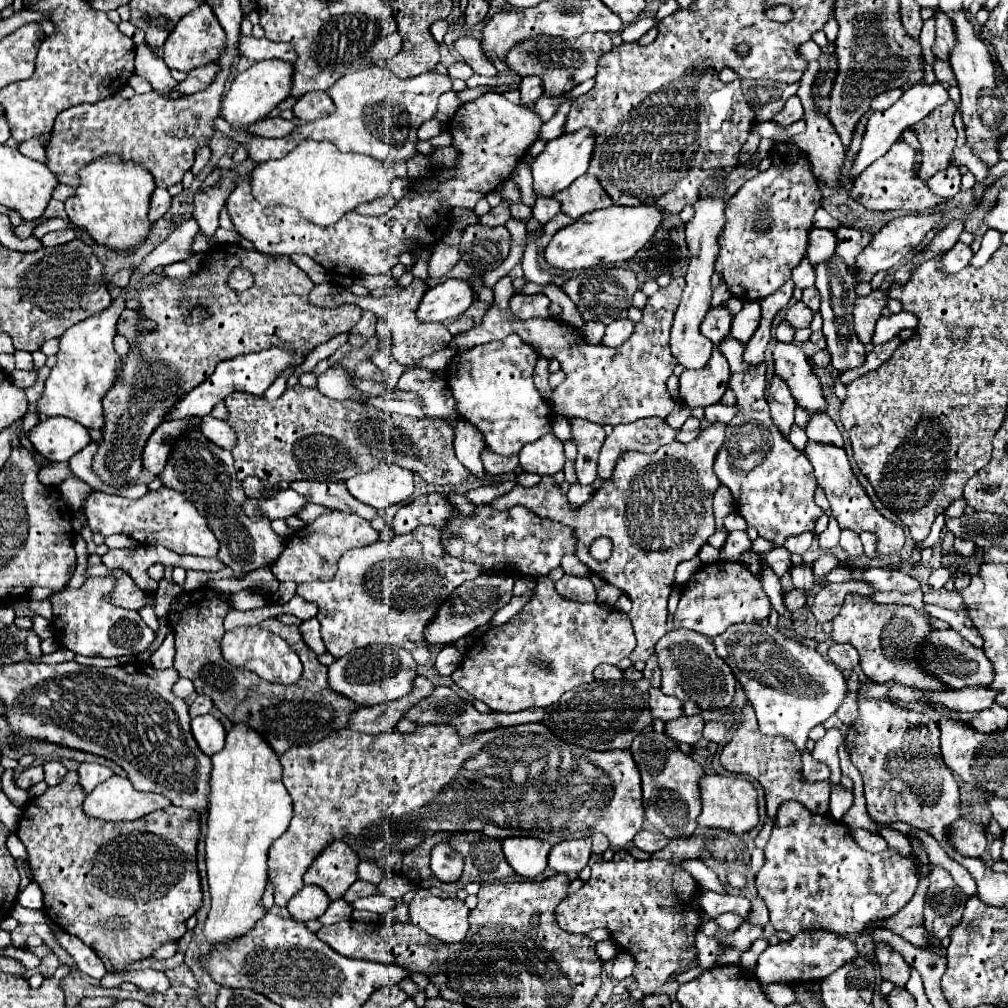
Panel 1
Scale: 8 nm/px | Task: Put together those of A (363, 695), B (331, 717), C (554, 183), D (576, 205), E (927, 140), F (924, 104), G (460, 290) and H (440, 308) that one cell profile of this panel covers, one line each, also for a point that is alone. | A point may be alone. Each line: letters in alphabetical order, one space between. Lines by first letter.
A
B
C
D
E
F
G H

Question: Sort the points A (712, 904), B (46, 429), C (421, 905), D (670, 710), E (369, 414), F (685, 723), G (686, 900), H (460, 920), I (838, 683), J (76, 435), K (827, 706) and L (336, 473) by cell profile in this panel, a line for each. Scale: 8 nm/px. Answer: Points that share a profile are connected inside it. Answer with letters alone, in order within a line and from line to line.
A
B J
C H
D
E L
F
G
I K

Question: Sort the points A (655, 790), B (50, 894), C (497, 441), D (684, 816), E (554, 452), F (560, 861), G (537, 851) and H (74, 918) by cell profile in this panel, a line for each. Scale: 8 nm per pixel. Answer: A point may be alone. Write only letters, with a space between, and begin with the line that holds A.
A D
B H
C
E
F
G

